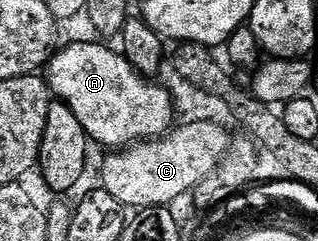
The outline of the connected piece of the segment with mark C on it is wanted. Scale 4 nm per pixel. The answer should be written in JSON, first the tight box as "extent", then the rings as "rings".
{"extent":[101,122,233,210],"rings":[[[188,122],[174,127],[170,134],[157,137],[156,140],[140,141],[124,150],[110,153],[103,164],[101,176],[102,189],[115,197],[126,208],[144,210],[158,207],[168,207],[183,197],[187,192],[192,193],[205,180],[208,180],[220,167],[232,149],[233,141],[222,124],[205,122]]]}

